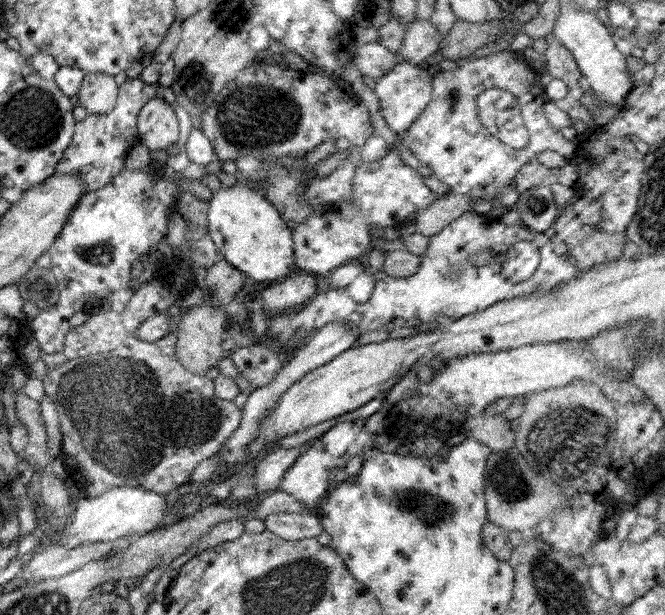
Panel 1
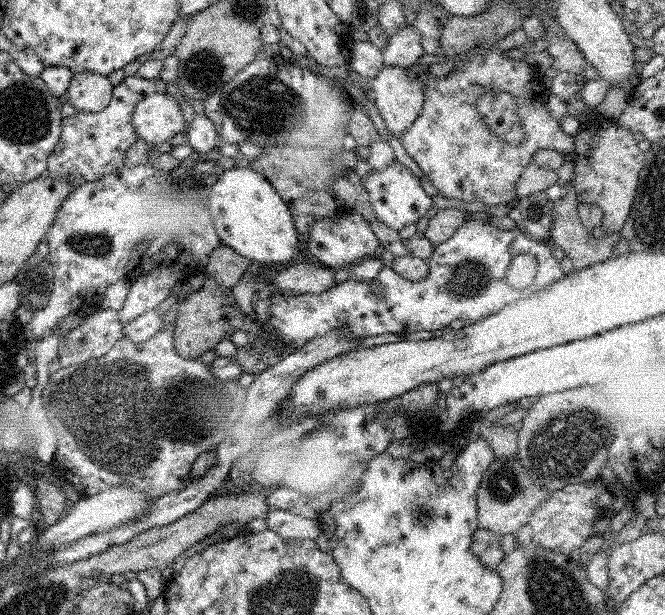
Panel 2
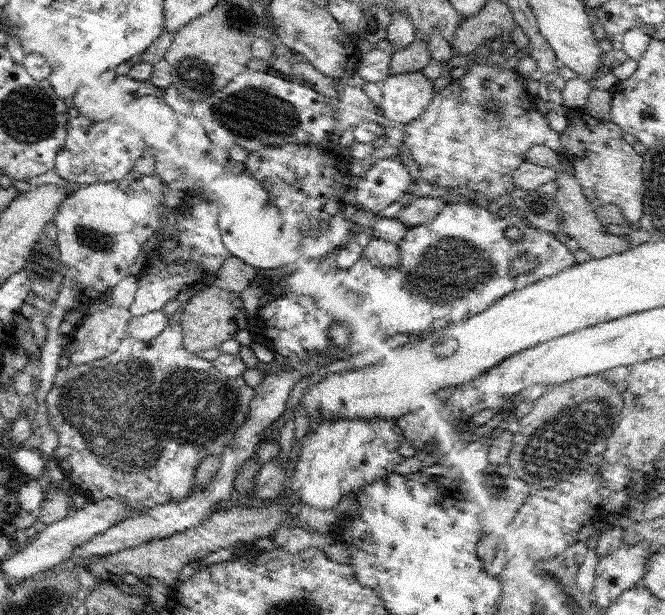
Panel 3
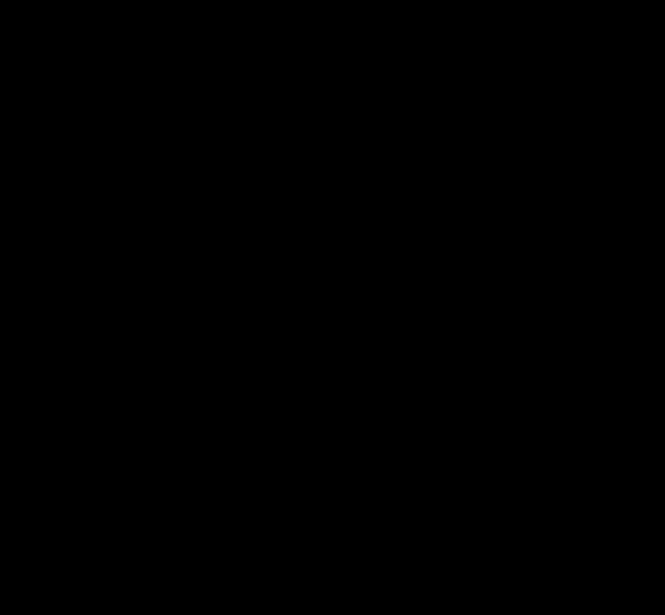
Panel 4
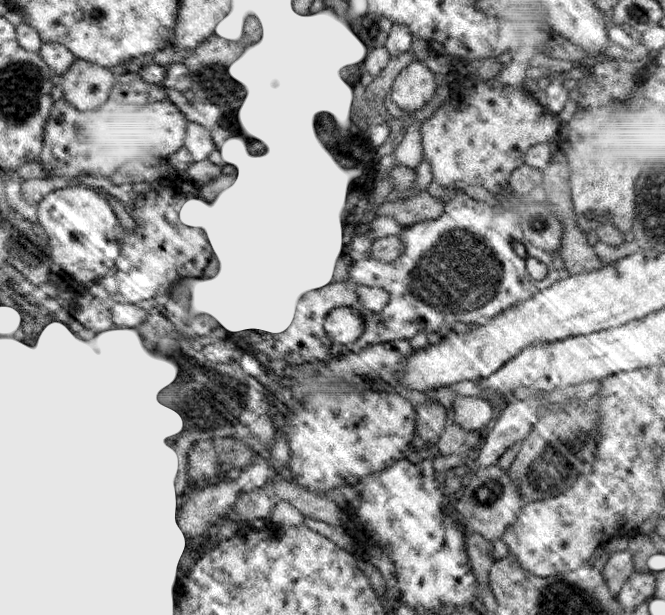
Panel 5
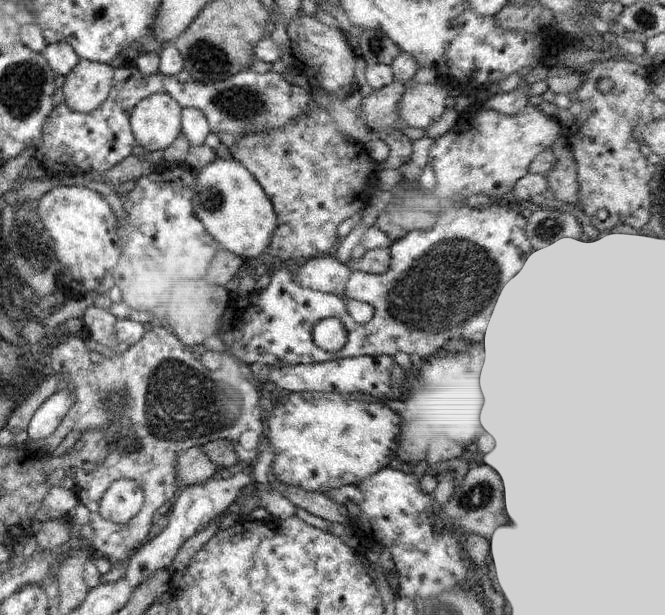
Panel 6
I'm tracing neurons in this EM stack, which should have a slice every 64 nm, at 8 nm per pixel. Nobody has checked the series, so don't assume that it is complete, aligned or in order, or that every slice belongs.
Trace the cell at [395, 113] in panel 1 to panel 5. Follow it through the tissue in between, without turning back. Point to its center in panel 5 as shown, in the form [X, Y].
[417, 84]

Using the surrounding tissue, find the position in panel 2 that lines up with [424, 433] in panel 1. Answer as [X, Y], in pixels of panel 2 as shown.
[433, 439]

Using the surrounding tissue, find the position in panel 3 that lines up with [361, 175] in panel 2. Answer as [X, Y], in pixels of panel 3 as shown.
[350, 168]

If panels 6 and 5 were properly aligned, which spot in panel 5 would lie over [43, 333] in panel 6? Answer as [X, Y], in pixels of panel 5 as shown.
[31, 311]

